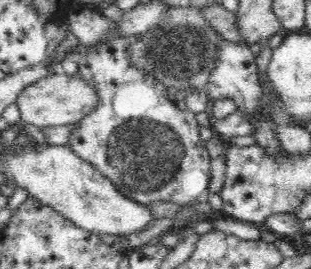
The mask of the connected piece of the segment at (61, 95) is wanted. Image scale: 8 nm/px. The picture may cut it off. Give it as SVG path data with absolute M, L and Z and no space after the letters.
M61 70L25 87L16 99L20 117L37 127L49 127L78 123L99 105L97 88L79 75L67 75Z

